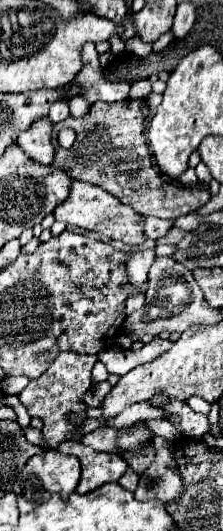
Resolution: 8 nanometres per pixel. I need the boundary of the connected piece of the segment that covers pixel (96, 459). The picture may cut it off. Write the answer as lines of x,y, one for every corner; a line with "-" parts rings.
67,440
67,442
61,442
55,450
61,454
71,454
71,456
79,458
81,470
83,470
81,482
77,486
79,494
93,492
107,482
117,482
127,470
127,462
119,454
95,452
81,442

